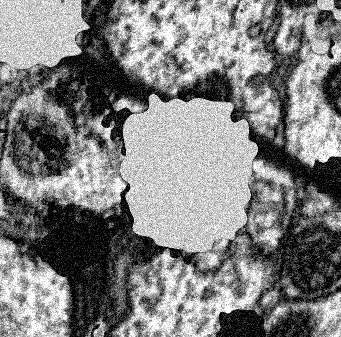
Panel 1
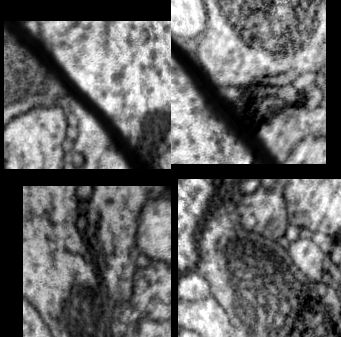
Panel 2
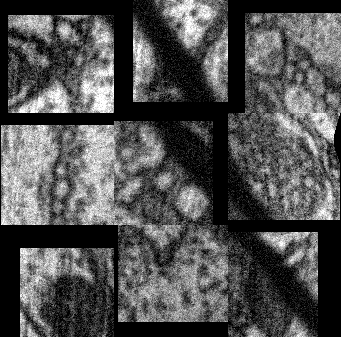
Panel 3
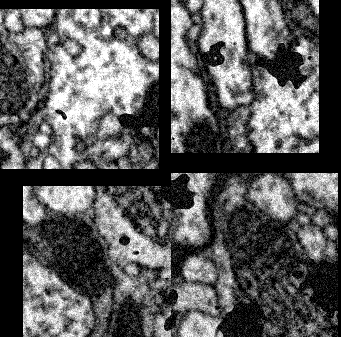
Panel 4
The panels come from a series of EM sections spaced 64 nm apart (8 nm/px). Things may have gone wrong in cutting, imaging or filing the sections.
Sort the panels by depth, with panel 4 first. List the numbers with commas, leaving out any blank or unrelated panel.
4, 2, 3, 1

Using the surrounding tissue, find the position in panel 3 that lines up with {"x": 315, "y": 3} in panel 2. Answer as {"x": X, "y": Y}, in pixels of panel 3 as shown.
{"x": 320, "y": 177}

